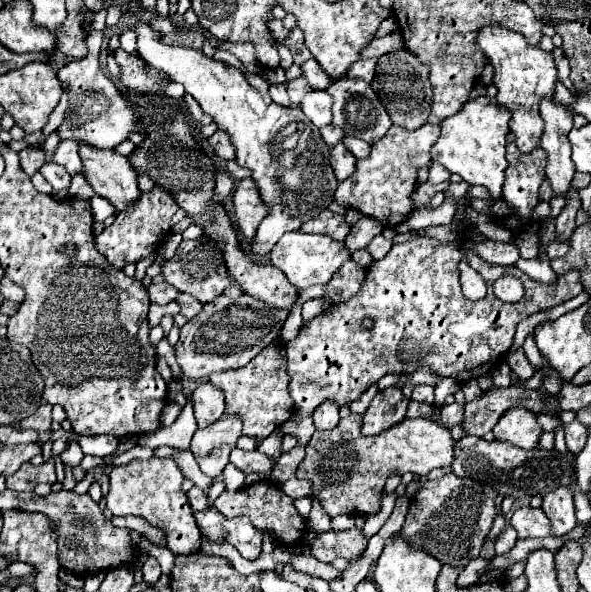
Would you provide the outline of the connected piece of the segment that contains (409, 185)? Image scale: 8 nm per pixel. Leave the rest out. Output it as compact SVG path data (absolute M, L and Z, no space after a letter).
M430 123L414 131L392 125L390 131L372 145L370 157L356 161L354 175L338 183L334 201L346 209L356 209L366 217L378 219L384 227L396 227L412 211L410 195L416 189L416 171L430 163L430 147L438 139L438 135L440 127Z

